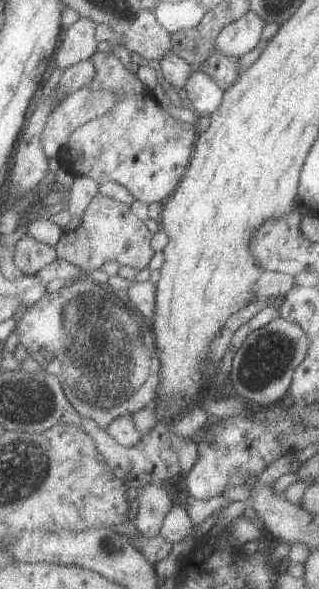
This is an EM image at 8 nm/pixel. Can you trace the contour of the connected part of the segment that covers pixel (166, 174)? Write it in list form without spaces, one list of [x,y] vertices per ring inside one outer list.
[[[80,17],[70,26],[54,65],[67,70],[82,61],[94,60],[98,75],[89,88],[116,91],[120,103],[111,113],[76,129],[70,143],[61,151],[62,167],[76,176],[92,177],[100,183],[116,181],[147,204],[168,200],[184,181],[194,161],[199,141],[198,124],[173,117],[158,103],[155,92],[144,85],[144,81],[122,63],[122,59],[110,51],[98,52],[98,24],[93,19]]]

